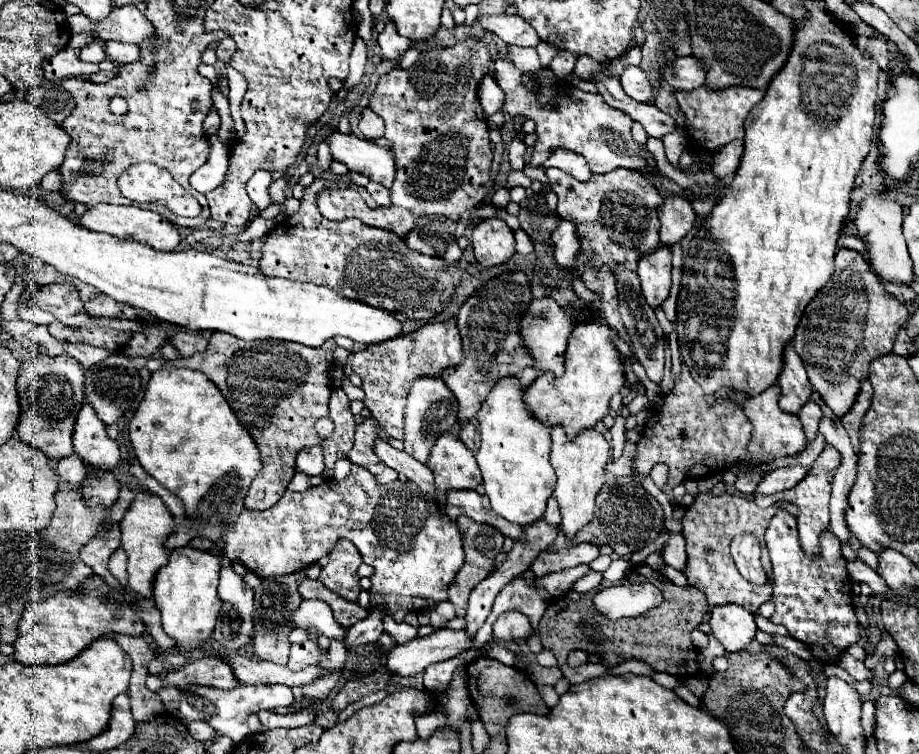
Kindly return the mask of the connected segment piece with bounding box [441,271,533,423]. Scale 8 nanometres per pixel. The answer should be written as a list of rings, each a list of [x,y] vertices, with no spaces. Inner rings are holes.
[[[505,271],[479,287],[459,309],[457,325],[463,339],[465,361],[447,367],[441,377],[459,401],[459,421],[469,421],[479,411],[485,395],[505,375],[519,375],[523,367],[533,365],[533,357],[521,343],[519,325],[533,301],[531,285],[525,271]]]

